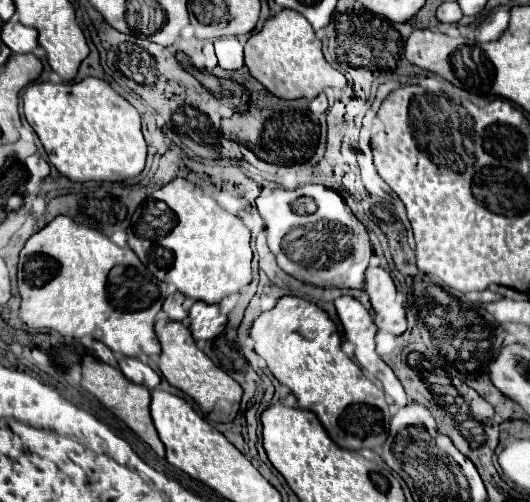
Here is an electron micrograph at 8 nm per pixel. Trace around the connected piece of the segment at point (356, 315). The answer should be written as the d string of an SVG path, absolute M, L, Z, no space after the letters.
M340 296L334 300L334 306L338 310L338 318L344 326L344 336L348 342L356 346L356 360L358 364L374 374L378 380L384 382L386 390L394 396L400 396L400 402L406 402L406 392L402 386L398 386L398 380L394 378L392 370L378 358L374 350L374 338L376 338L376 324L370 318L368 310L352 296Z

